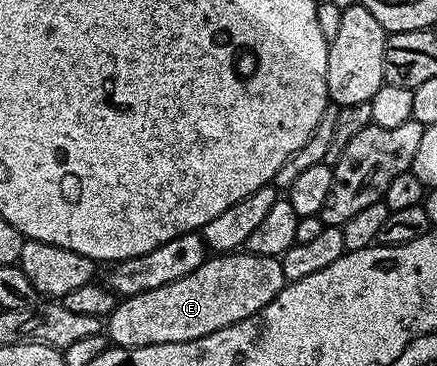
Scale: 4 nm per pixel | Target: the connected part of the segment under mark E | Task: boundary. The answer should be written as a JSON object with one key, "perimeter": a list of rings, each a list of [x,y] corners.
{"perimeter":[[[237,250],[231,254],[213,255],[204,262],[208,268],[197,263],[192,268],[196,276],[188,272],[186,278],[178,278],[180,284],[170,282],[172,288],[158,286],[158,290],[123,297],[106,318],[108,340],[117,348],[141,348],[206,338],[206,334],[214,334],[214,330],[238,322],[236,316],[250,318],[258,314],[258,310],[269,304],[286,283],[281,261],[275,256]]]}

